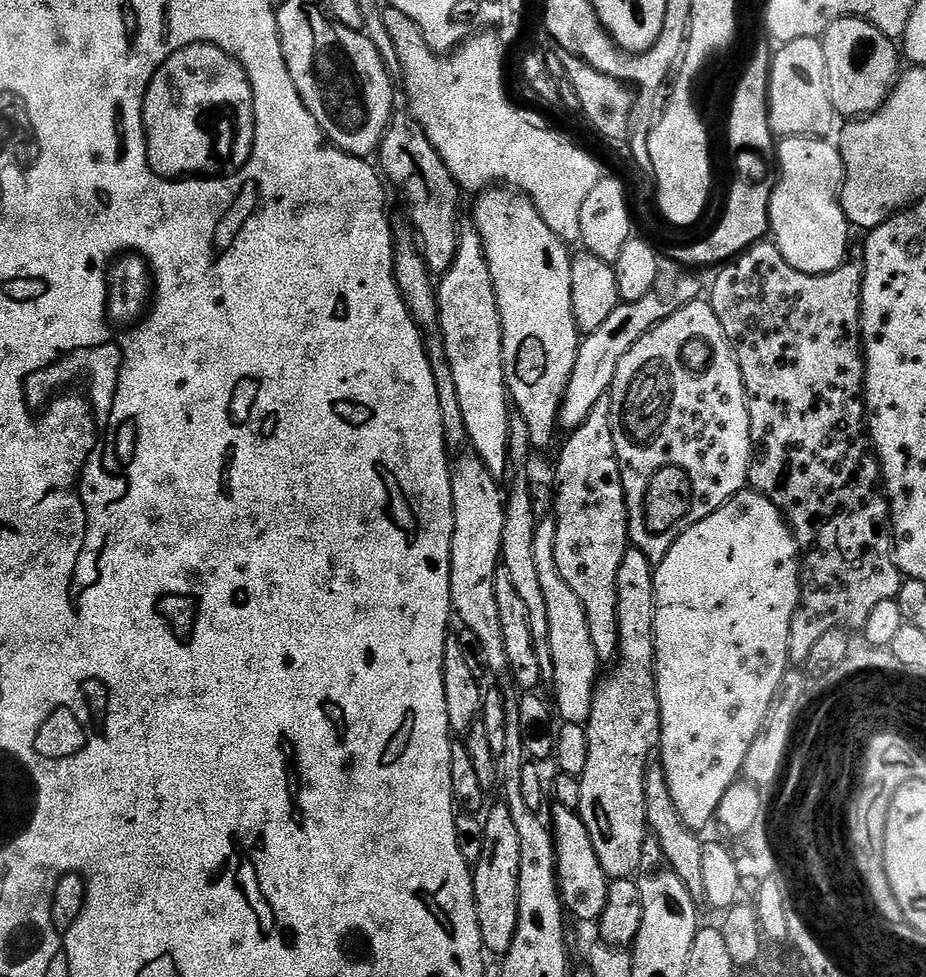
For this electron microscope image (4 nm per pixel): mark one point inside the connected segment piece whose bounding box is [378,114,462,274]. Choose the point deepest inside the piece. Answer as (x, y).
(430, 192)

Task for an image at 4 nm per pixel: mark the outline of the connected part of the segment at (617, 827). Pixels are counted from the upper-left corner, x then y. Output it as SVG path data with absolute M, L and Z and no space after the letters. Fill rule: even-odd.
M629 546L626 550L626 558L622 558L622 566L618 566L618 638L620 639L620 650L611 665L613 668L609 670L608 676L601 675L597 679L593 702L590 706L590 716L584 730L588 745L586 746L586 770L578 777L580 781L580 806L578 811L582 822L586 822L586 830L590 830L590 842L594 842L594 854L598 854L598 862L602 864L602 870L608 875L609 881L627 880L635 877L641 871L644 863L644 841L649 839L650 836L648 819L646 818L644 775L647 774L650 767L648 755L651 752L653 755L654 749L660 742L660 703L658 702L658 690L656 689L656 639L652 637L654 614L656 613L655 577L654 561L646 558L646 554L641 548Z

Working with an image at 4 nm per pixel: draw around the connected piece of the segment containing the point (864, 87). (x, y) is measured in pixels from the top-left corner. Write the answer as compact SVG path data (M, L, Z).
M856 16L838 18L824 31L822 37L826 54L826 74L830 102L844 118L863 118L872 115L888 98L901 75L902 56L893 37L882 34L870 22Z

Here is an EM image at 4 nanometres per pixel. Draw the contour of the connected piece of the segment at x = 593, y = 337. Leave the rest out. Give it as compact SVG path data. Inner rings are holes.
M684 276L669 292L662 293L663 291L657 290L646 294L646 298L638 298L638 302L621 302L614 314L610 314L610 318L606 318L606 322L598 326L598 330L587 333L581 339L578 358L574 362L570 382L566 386L564 401L560 403L559 427L571 430L582 426L582 422L590 418L590 410L594 410L598 398L611 393L614 374L618 374L618 362L626 358L626 350L630 350L630 346L634 346L634 342L638 342L638 338L645 336L654 326L670 318L670 314L674 314L690 302L701 299L703 292L700 291L703 288L705 291L706 284L698 277Z

